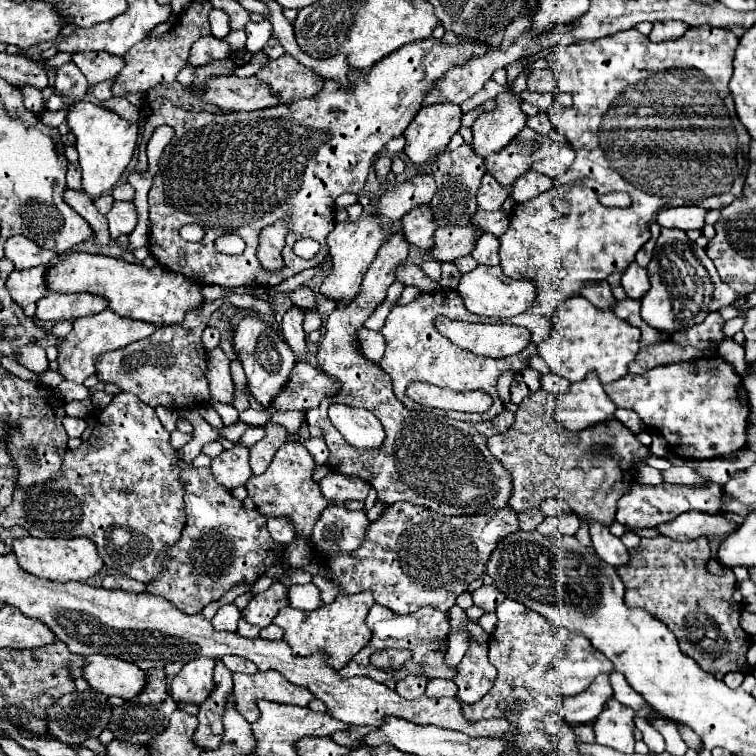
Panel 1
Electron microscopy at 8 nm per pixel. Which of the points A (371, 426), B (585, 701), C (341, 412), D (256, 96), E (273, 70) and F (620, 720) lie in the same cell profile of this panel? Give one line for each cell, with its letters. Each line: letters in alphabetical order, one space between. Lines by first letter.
A C
B
D
E
F

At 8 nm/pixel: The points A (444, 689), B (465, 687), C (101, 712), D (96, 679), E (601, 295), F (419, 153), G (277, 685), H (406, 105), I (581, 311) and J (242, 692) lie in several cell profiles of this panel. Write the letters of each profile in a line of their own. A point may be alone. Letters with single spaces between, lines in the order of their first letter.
A
B
C
D
E
F
G J
H
I

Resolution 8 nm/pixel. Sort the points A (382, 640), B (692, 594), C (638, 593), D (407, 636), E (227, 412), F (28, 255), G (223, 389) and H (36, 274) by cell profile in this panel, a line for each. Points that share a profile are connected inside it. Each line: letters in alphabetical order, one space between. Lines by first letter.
A D
B C
E
F
G
H

